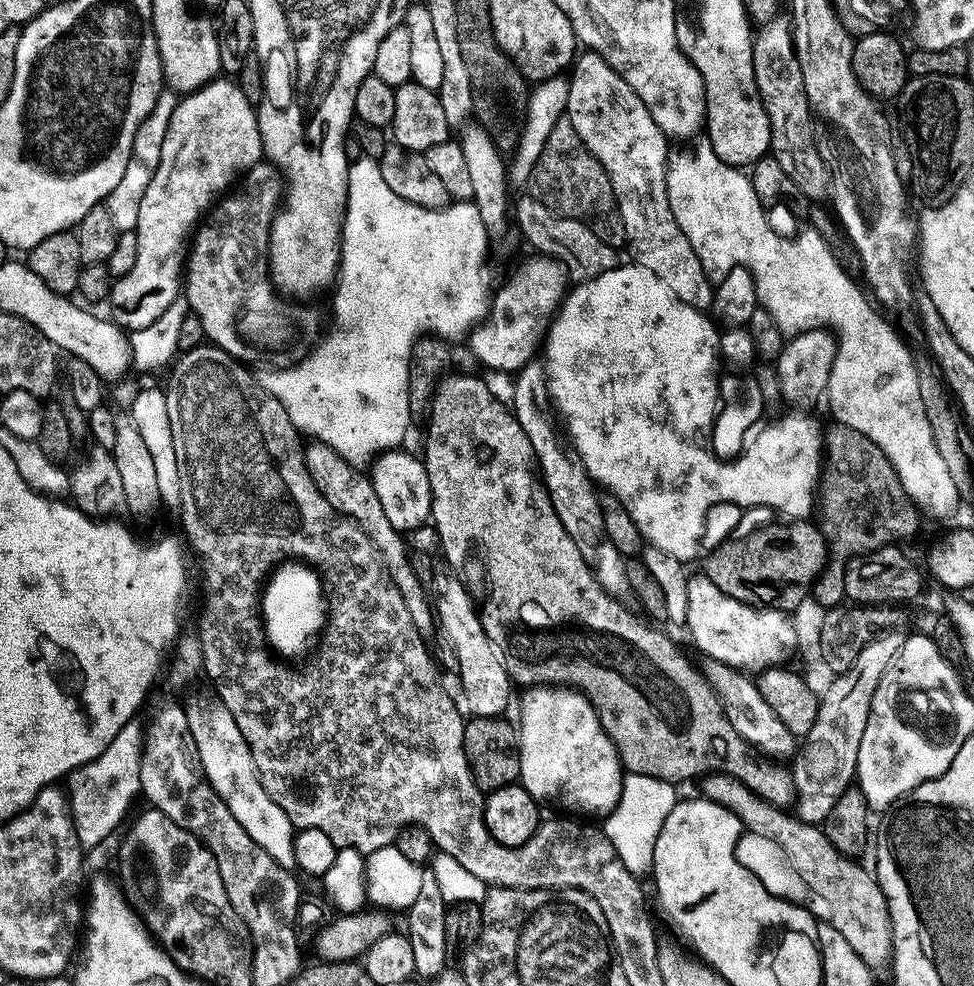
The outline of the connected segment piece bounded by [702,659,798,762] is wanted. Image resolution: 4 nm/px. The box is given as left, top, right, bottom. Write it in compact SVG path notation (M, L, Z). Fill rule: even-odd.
M705 659L703 663L703 674L710 687L716 691L716 697L720 699L720 705L730 726L734 726L734 730L746 741L749 748L761 757L771 758L776 762L787 761L787 756L788 759L795 757L798 751L798 737L786 730L786 722L782 722L782 718L778 718L778 714L770 710L770 705L767 704L766 698L762 698L755 679L747 671L732 668L717 660Z

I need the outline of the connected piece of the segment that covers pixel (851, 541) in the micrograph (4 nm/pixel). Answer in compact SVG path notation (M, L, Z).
M839 422L833 423L833 428L830 427L826 432L826 463L822 469L822 475L818 485L818 516L820 512L820 520L818 519L818 527L824 533L824 541L828 544L828 550L831 558L826 561L824 568L820 571L820 577L812 583L810 593L811 599L817 600L821 604L821 609L827 610L830 608L839 608L845 603L844 595L844 565L852 559L853 556L863 556L865 552L873 552L878 548L887 548L889 546L899 545L900 540L908 540L920 528L920 516L922 517L921 509L911 498L906 494L906 490L902 486L902 482L898 478L898 474L894 470L894 466L890 466L890 458L886 458L886 454L882 454L882 450L878 450L878 446L874 446L874 442L870 442L870 438L866 438L858 430L848 428Z

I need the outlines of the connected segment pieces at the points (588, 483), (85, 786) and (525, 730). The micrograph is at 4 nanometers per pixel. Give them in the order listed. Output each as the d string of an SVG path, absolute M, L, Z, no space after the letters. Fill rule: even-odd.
M533 358L527 366L515 373L514 380L516 385L512 388L510 411L516 417L518 426L526 430L526 438L530 438L530 446L536 455L538 476L544 491L548 493L548 501L552 504L556 517L562 522L566 534L574 538L574 546L578 546L578 551L590 566L602 590L606 590L606 594L610 594L613 600L631 601L630 578L626 578L624 569L626 558L608 541L604 533L597 485L590 479L576 449L571 446L563 448L560 445L562 432L561 429L560 432L556 429L556 424L552 421L554 409L543 363Z
M133 722L122 726L114 742L110 742L110 746L106 746L98 758L86 762L67 777L66 795L68 806L72 809L76 836L87 849L83 858L83 872L86 876L94 876L109 869L117 857L122 839L118 832L116 834L112 831L119 826L136 796L138 798L141 795L140 750L144 747L145 729L138 725Z
M532 686L520 700L520 746L519 784L541 805L561 804L576 812L611 812L620 797L622 765L616 748L604 732L600 719L583 692L567 686Z

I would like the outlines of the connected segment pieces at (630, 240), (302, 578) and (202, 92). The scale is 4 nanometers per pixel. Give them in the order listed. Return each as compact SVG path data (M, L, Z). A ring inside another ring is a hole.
M581 51L571 65L570 79L568 80L568 111L566 119L572 123L574 130L578 130L578 138L598 158L598 162L606 170L610 178L612 193L616 199L616 209L620 211L620 220L624 224L624 238L627 251L632 251L631 259L641 264L656 280L661 280L668 293L686 306L708 310L712 307L713 281L702 270L686 234L674 222L674 214L670 210L670 202L666 194L666 170L670 155L669 137L650 118L650 110L634 94L632 87L622 79L609 64L596 52Z
M284 562L273 567L258 597L258 616L267 647L277 657L307 657L326 623L324 586L315 568L309 568L303 562Z
M217 78L203 84L197 92L181 95L177 108L170 117L162 143L161 158L156 168L152 169L150 186L146 186L146 194L142 194L142 206L138 209L138 222L134 229L138 238L138 259L134 261L130 274L119 277L111 285L110 316L125 330L150 326L150 322L160 317L166 306L170 306L170 302L174 302L177 296L181 295L182 273L185 271L186 257L190 251L190 237L201 223L202 214L213 207L214 201L225 189L237 183L241 174L261 163L264 156L256 121L256 108L248 101L246 94L242 94L239 83L232 81L231 84L228 80L231 79Z

